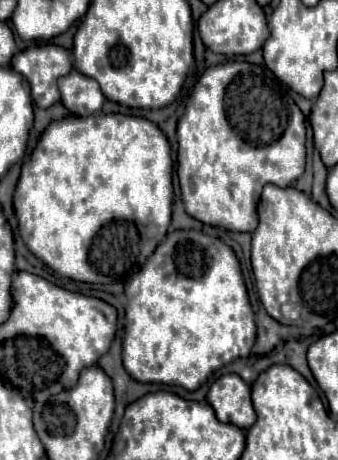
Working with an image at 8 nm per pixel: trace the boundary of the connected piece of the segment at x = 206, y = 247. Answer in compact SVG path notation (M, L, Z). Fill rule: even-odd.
M172 230L160 248L146 260L126 286L126 326L122 360L126 372L138 382L158 382L196 390L224 364L246 358L256 342L254 312L234 250L220 238L200 230Z

